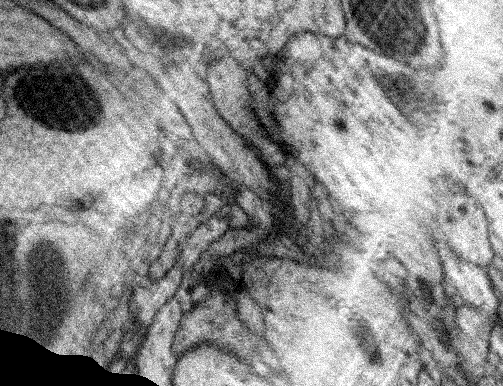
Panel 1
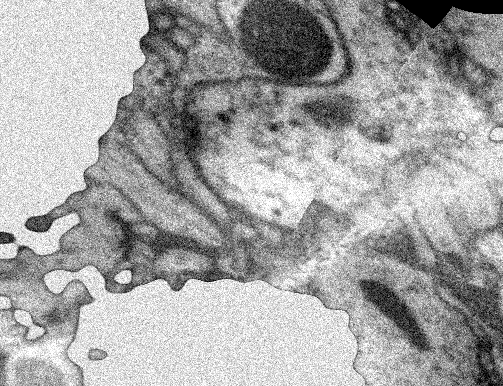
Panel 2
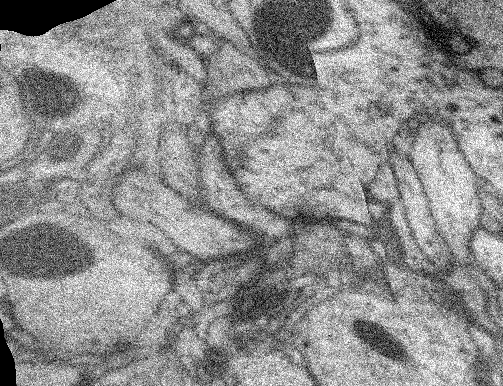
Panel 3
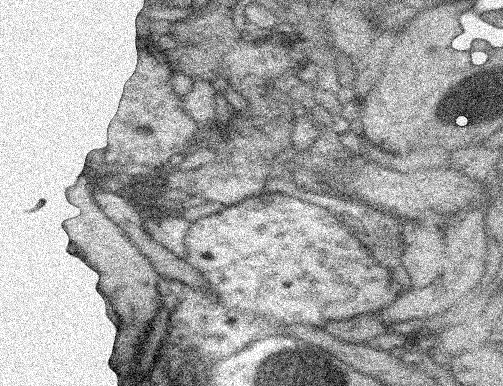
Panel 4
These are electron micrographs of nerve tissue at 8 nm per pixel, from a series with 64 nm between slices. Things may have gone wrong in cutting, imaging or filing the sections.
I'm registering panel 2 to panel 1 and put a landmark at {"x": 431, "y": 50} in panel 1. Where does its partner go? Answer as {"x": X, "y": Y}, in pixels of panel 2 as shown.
{"x": 331, "y": 56}

